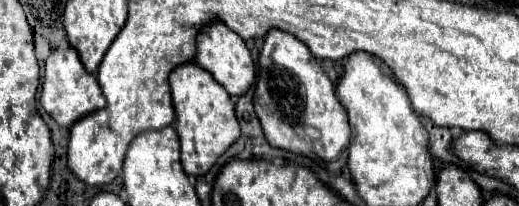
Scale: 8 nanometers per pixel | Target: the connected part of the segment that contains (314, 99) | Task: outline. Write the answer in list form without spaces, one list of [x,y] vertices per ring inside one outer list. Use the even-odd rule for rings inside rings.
[[[271,29],[259,55],[259,77],[255,87],[255,111],[269,145],[317,159],[329,173],[339,175],[347,165],[349,123],[347,111],[339,103],[335,87],[321,69],[321,63],[299,39],[285,31]],[[315,143],[319,143],[319,153],[313,151]]]

